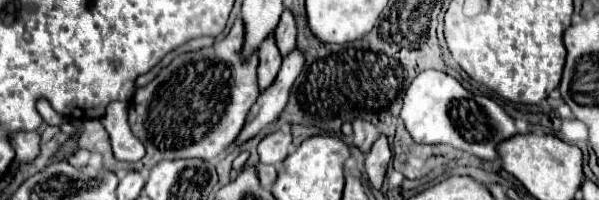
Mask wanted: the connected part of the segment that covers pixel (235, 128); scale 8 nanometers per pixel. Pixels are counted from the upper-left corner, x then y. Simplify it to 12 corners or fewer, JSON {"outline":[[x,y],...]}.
{"outline":[[225,39],[177,55],[129,101],[147,151],[113,157],[99,119],[79,147],[111,171],[223,157],[259,97],[257,51]]}

